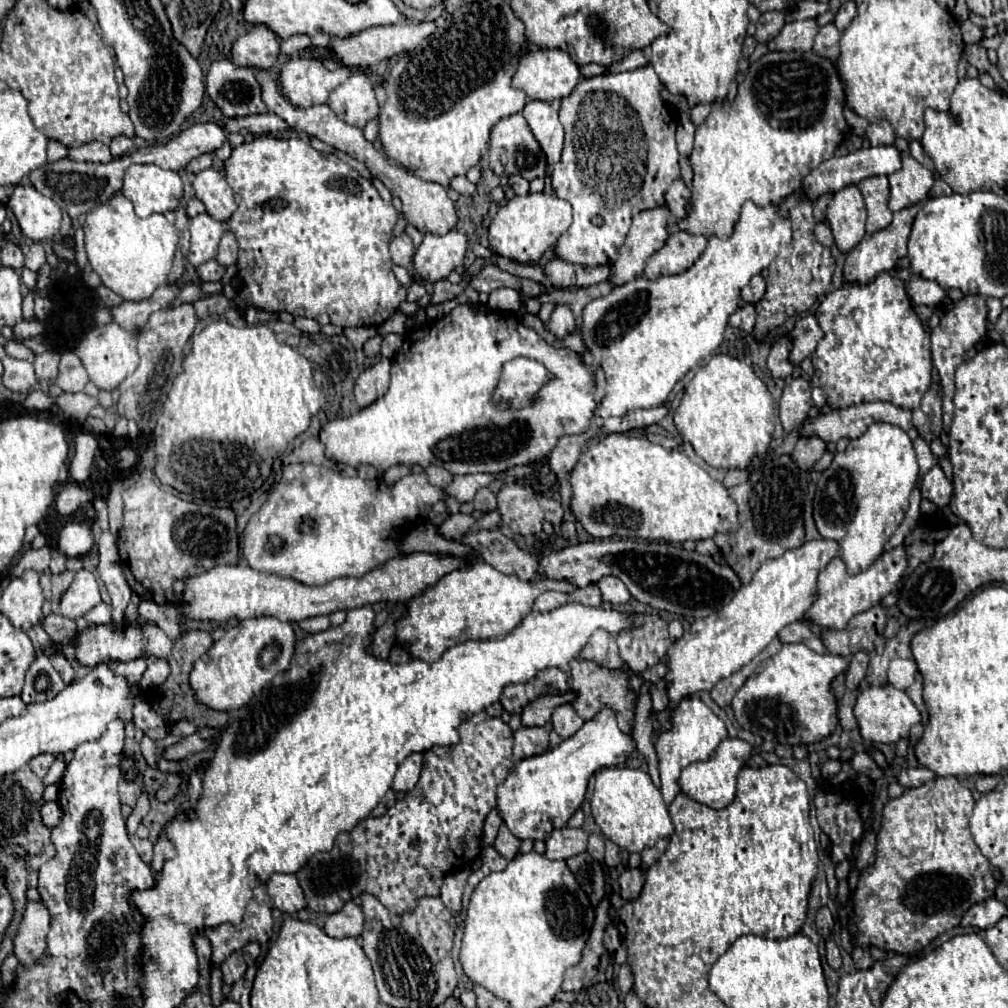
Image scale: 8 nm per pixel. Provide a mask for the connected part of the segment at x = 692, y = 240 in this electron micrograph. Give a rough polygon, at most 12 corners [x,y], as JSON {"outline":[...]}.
{"outline":[[686,231],[670,233],[648,259],[644,275],[688,271],[708,239]]}

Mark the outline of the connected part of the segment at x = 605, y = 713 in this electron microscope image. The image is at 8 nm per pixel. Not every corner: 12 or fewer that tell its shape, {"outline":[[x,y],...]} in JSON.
{"outline":[[602,707],[558,747],[520,759],[496,809],[544,841],[584,803],[588,779],[624,765],[632,733]]}

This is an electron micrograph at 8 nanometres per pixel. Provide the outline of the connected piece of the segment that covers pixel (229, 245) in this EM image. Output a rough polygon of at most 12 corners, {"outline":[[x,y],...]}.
{"outline":[[226,231],[218,247],[218,263],[236,263],[238,243],[232,231]]}

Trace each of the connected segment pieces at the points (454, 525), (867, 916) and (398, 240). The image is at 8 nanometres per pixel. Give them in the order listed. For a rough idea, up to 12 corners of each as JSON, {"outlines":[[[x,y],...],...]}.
{"outlines":[[[464,513],[450,515],[440,525],[444,539],[462,539],[474,517]],[[956,777],[884,805],[856,947],[912,955],[994,897]],[[406,233],[390,241],[394,265],[408,267],[414,255]]]}

